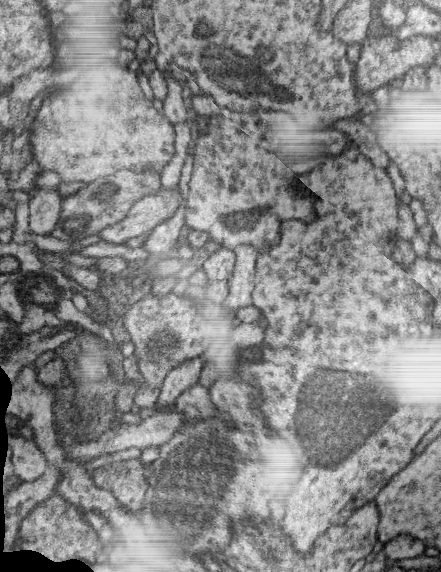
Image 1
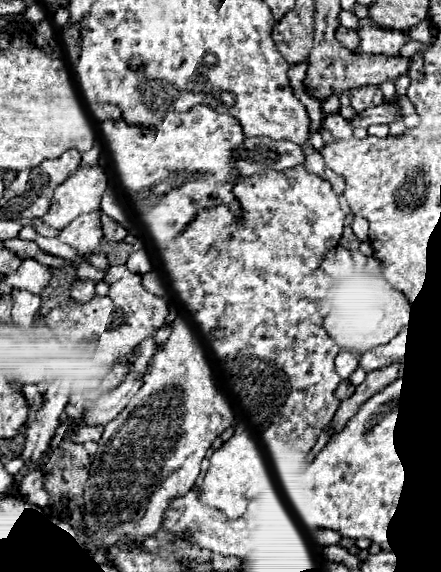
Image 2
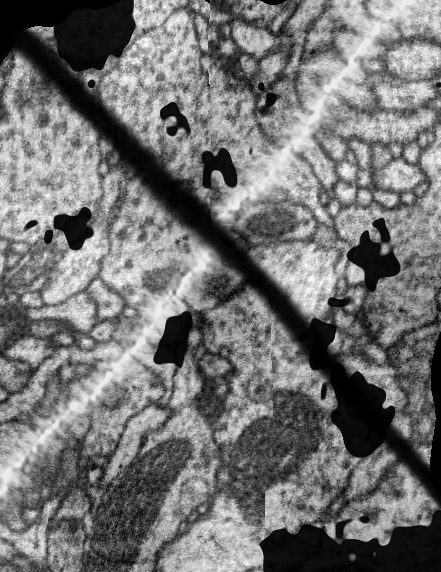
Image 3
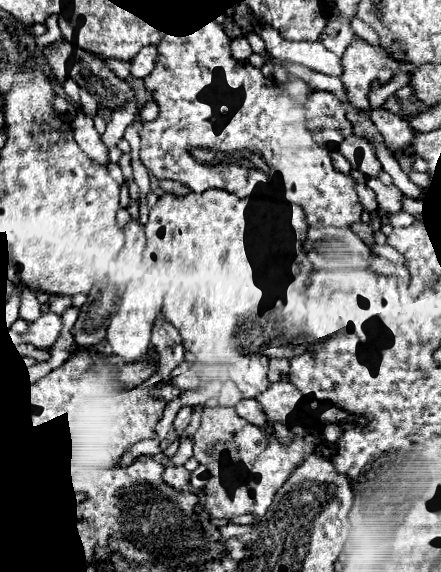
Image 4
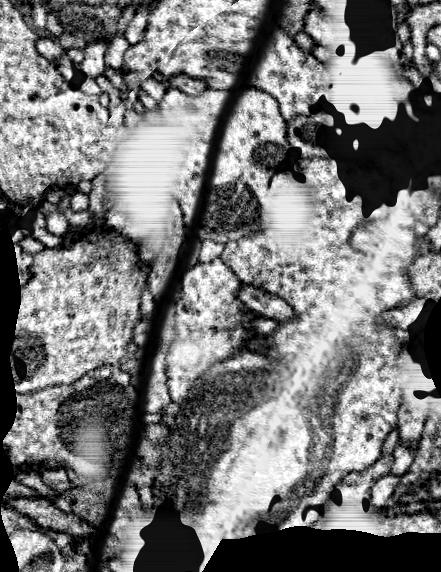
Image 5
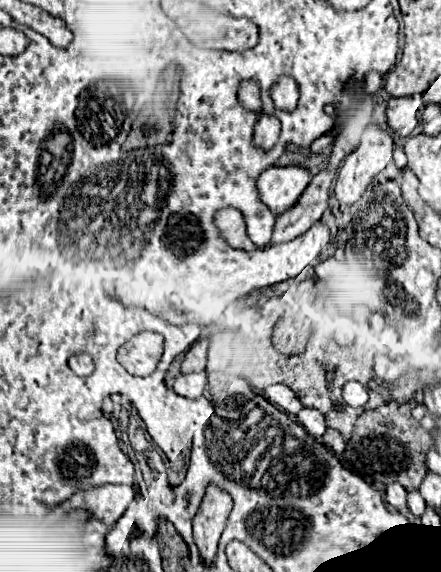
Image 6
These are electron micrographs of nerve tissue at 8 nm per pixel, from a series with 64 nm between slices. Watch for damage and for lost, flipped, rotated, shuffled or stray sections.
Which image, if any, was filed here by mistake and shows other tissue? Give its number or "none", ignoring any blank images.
6

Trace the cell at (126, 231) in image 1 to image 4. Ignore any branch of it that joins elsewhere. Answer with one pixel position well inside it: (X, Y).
(130, 333)

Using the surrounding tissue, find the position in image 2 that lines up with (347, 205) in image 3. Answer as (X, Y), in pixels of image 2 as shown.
(340, 140)

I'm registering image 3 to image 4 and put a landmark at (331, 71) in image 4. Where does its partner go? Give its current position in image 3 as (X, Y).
(286, 65)

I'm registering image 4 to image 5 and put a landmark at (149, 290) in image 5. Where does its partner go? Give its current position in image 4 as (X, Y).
(180, 393)

